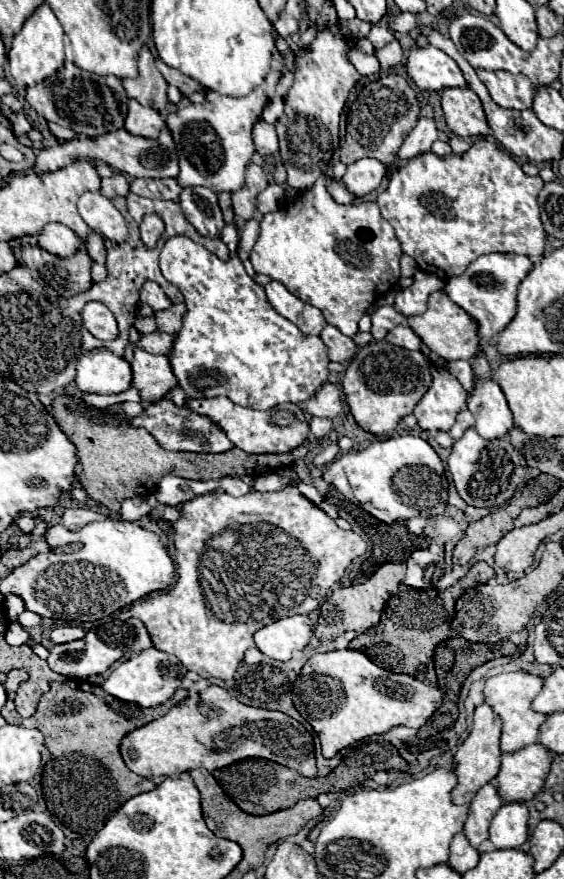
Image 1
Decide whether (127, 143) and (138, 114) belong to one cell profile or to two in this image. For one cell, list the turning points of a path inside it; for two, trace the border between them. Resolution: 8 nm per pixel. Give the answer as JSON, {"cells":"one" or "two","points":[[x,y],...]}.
{"cells":"two","points":[[124,127],[127,132],[148,139],[157,139],[161,130],[166,127]]}

